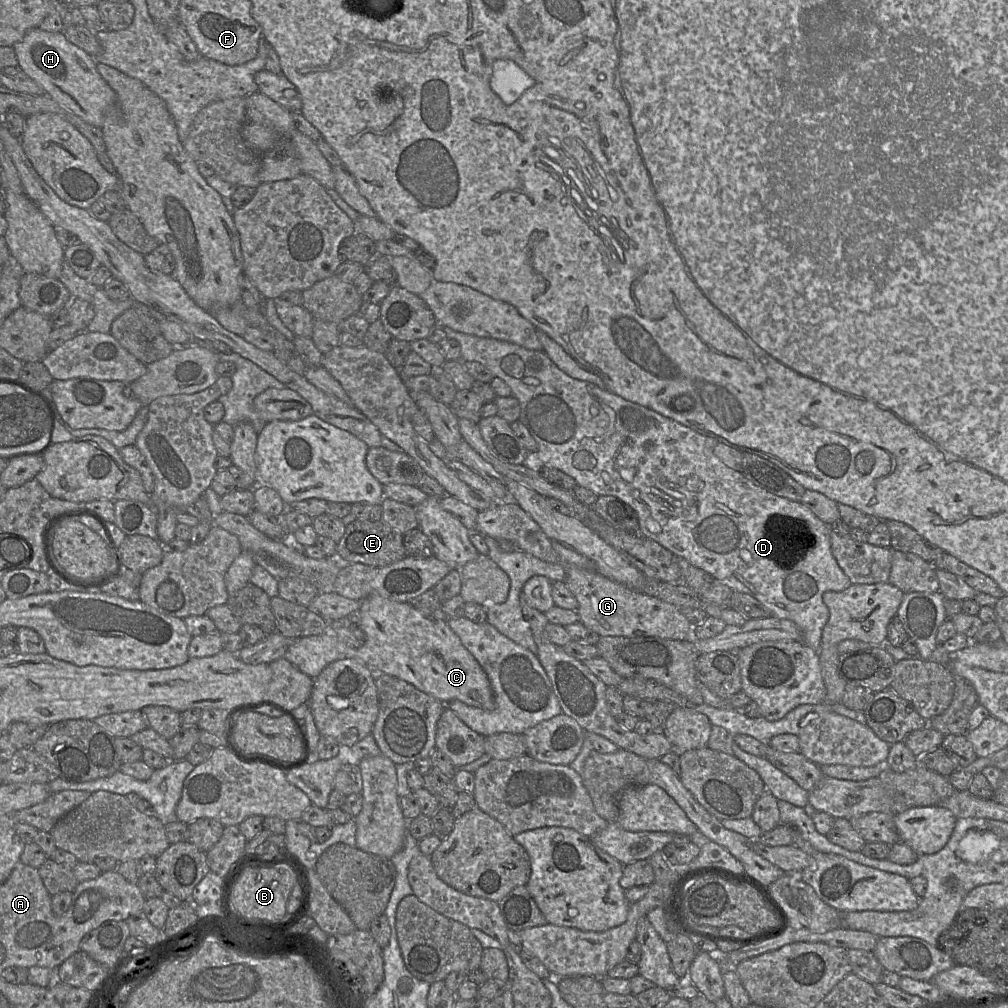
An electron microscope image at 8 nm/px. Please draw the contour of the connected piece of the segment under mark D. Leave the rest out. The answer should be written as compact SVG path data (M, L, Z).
M445 327L444 331L447 338L454 339L460 344L461 360L463 362L476 361L481 363L495 377L501 378L510 387L512 396L517 398L520 403L519 420L529 430L538 445L536 454L530 457L530 460L536 463L538 470L541 467L559 469L571 476L577 485L591 490L596 495L615 496L628 504L638 515L639 532L643 536L659 543L677 558L683 558L691 565L706 571L730 587L733 592L742 592L753 596L764 605L770 616L793 621L802 631L802 642L819 654L822 631L829 619L829 608L823 602L823 594L827 591L841 592L852 584L832 554L830 525L819 519L800 501L792 501L771 494L754 485L741 472L736 472L725 466L714 453L715 442L720 441L701 434L645 406L626 400L606 389L601 389L590 382L570 377L560 370L543 350L529 350L511 342L465 334L448 327Z

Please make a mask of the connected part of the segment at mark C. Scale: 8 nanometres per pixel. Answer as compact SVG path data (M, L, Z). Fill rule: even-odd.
M379 594L362 600L358 612L366 639L352 655L373 671L374 680L387 674L412 684L444 704L458 700L483 710L496 707L487 674L442 615L426 614L409 602L390 600Z

